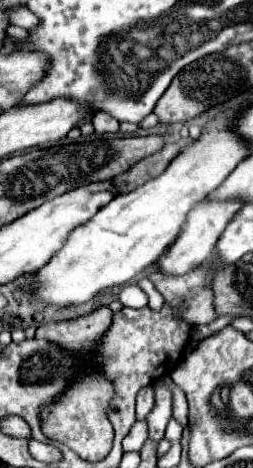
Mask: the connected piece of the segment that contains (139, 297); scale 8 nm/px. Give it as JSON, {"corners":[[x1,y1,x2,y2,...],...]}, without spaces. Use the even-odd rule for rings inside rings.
{"corners":[[126,285,118,293,118,301,124,307,134,307,134,309,140,309,140,307,146,307,148,305,148,297,146,297,146,293,138,285]]}

